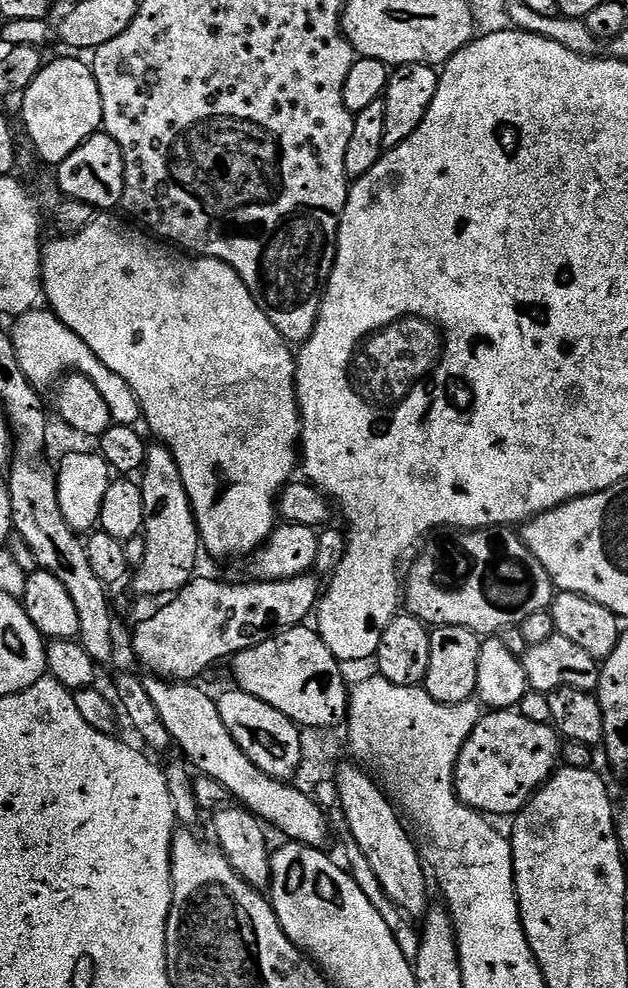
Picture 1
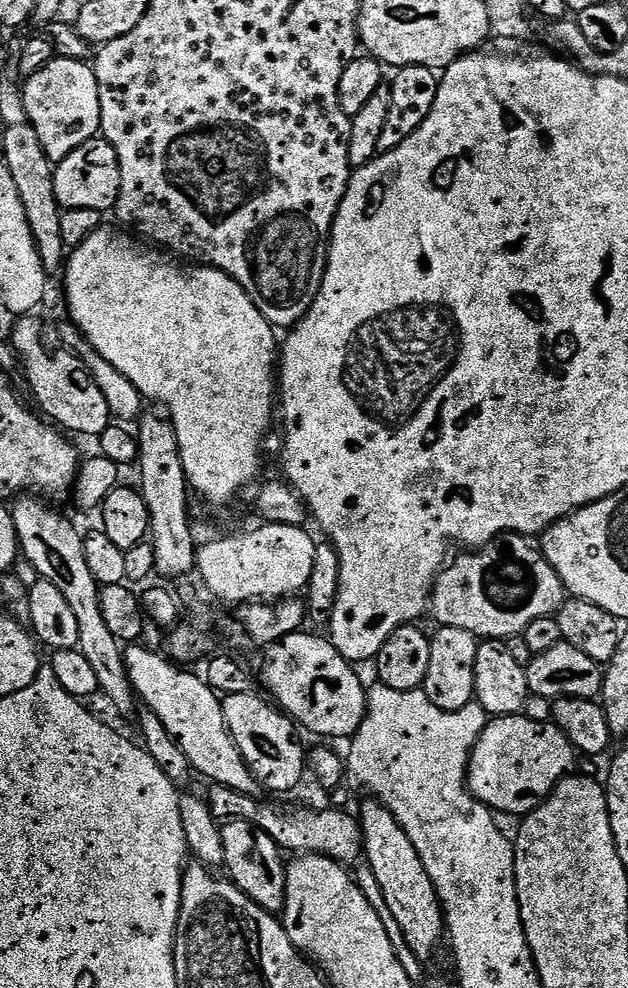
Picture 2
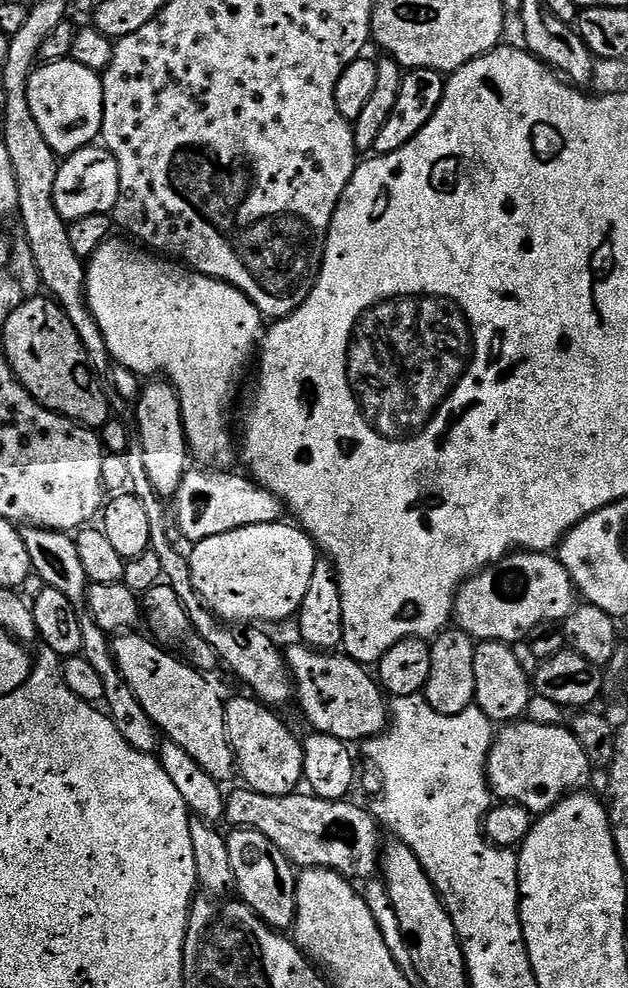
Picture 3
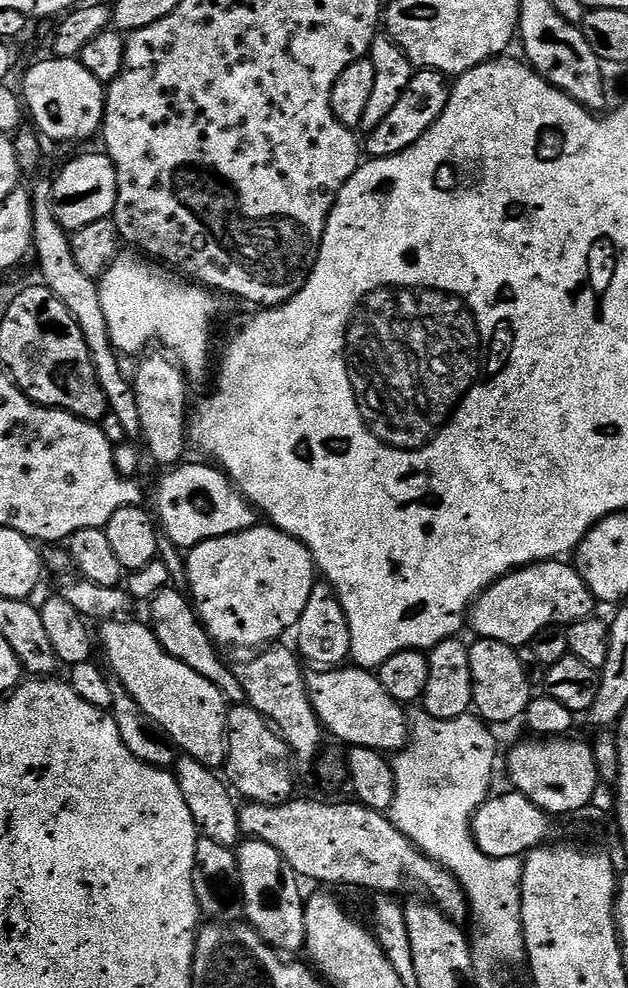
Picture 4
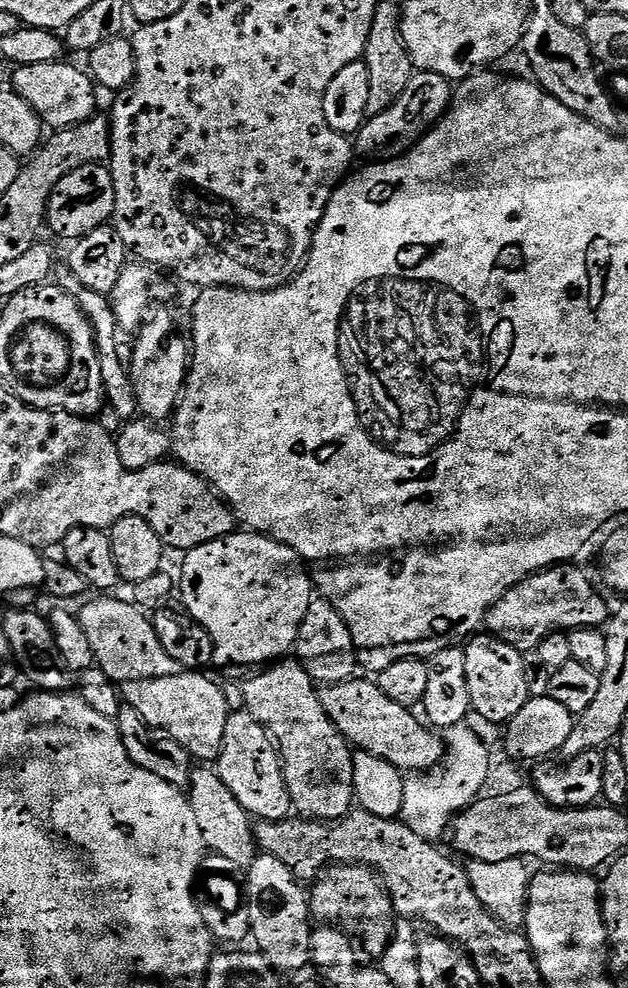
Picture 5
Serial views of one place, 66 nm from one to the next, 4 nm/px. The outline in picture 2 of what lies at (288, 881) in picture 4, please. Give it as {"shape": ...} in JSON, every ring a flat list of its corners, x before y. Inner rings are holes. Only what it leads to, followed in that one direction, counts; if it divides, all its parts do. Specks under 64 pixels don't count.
{"shape":[[245,820,227,821,221,827,221,840,222,848,225,851,223,867,226,869,227,879,237,884,255,904,262,906,262,910,273,914,283,913,284,903,286,902,286,874,288,869,286,867,286,860,280,857,282,855,280,845,274,842,274,838,270,838,270,834,266,834,266,830,262,830]]}

